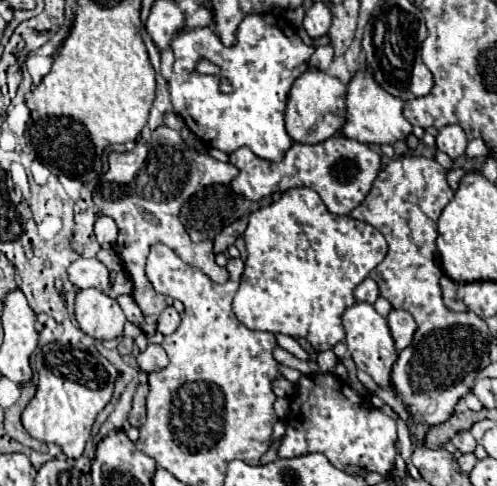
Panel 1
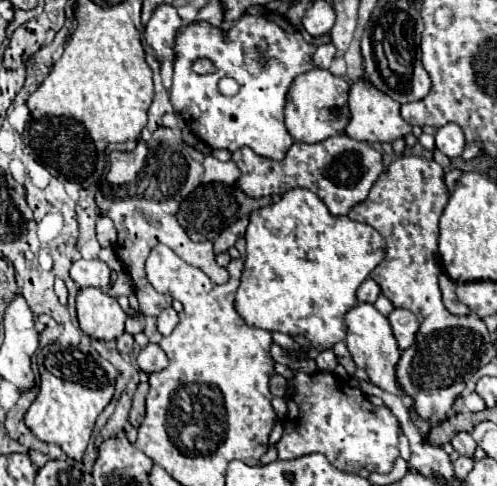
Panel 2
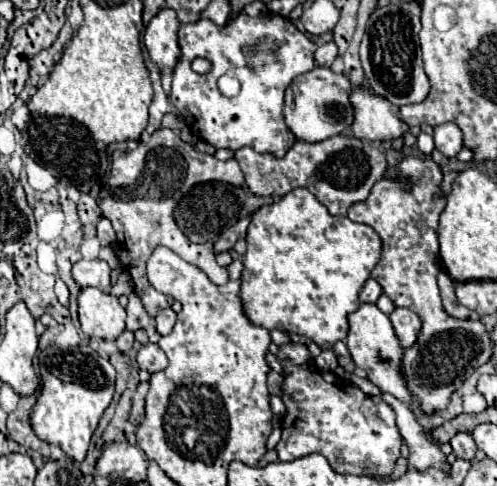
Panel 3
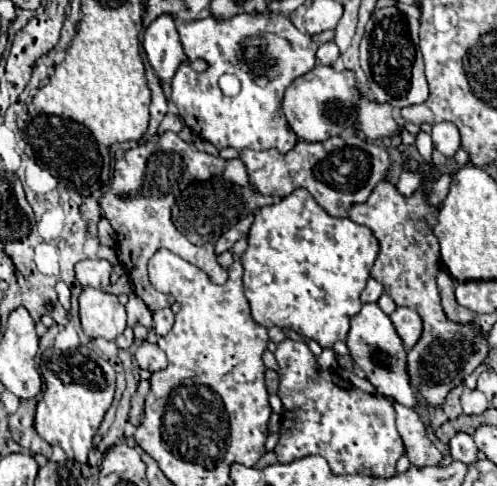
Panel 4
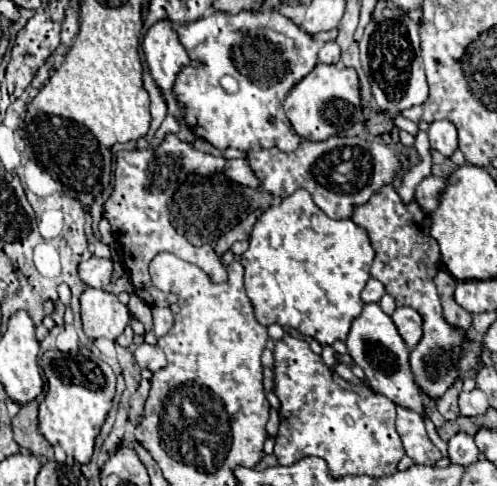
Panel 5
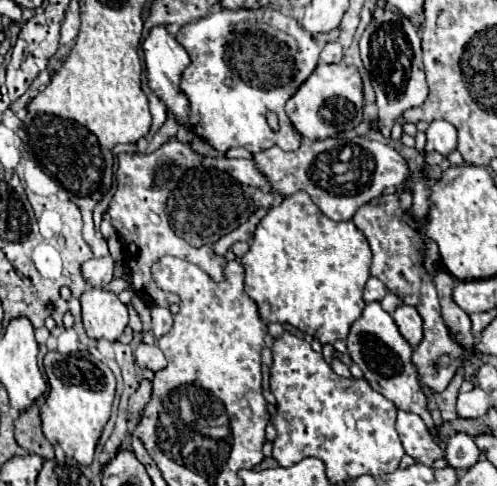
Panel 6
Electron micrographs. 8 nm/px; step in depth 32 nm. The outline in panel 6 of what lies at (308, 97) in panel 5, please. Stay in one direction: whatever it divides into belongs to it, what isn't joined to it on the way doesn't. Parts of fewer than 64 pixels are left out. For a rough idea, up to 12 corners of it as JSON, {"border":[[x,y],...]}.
{"border":[[318,62],[286,104],[294,128],[324,140],[364,118],[350,64]]}

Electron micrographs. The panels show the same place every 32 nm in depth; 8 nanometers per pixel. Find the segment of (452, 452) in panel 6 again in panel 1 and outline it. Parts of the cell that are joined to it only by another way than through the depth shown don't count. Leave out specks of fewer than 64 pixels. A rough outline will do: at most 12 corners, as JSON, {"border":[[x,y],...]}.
{"border":[[458,432],[452,444],[462,454],[470,454],[476,448],[472,434]]}

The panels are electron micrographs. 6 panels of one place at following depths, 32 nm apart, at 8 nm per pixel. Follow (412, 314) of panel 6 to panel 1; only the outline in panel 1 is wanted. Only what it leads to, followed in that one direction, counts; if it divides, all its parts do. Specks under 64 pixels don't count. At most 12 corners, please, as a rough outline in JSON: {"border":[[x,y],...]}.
{"border":[[406,310],[388,316],[396,350],[408,348],[418,328]]}

